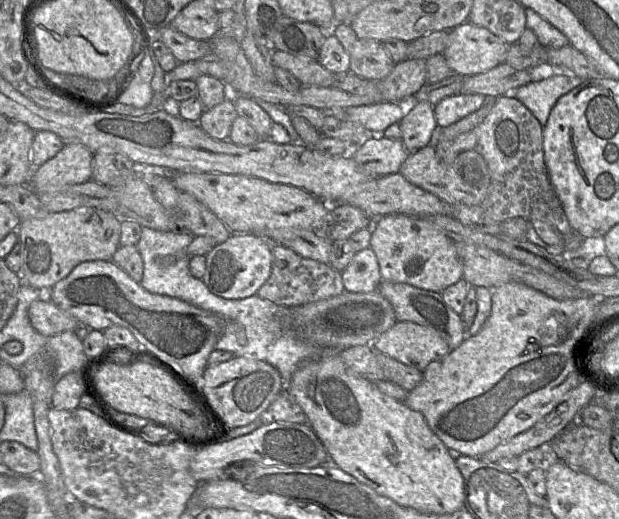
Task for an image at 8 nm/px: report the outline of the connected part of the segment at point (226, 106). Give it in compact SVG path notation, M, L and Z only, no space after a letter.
M227 98L212 109L205 110L198 124L212 138L224 141L228 140L231 126L238 116L233 101Z

